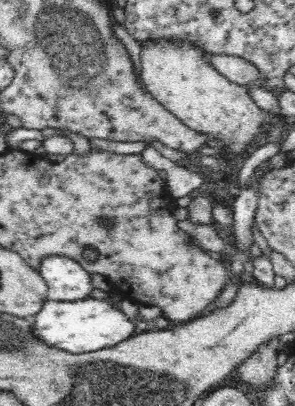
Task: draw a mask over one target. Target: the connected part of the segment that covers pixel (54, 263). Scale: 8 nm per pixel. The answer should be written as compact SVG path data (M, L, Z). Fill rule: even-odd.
M48 256L42 260L38 272L48 284L48 300L79 301L90 298L90 291L94 289L90 274L68 257Z

